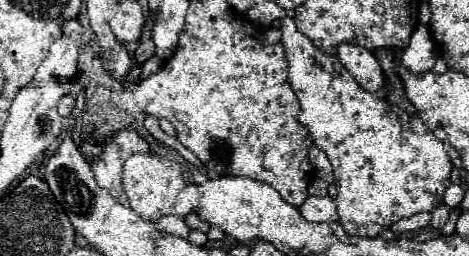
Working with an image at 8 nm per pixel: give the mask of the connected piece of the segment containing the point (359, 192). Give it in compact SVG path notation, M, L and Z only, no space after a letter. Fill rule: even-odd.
M286 17L282 21L282 45L290 61L288 83L302 107L296 121L312 133L314 145L328 153L328 159L333 166L334 179L336 179L334 183L338 187L336 203L338 203L338 215L344 231L348 235L364 235L364 237L376 235L404 217L416 215L420 211L430 213L432 207L438 207L442 203L442 195L448 187L450 171L452 171L452 161L448 157L444 143L436 139L420 119L414 119L414 129L410 131L406 125L406 113L398 105L386 99L376 99L376 95L364 91L350 75L350 71L334 55L316 51L314 43L296 29L292 17ZM344 139L352 141L350 149L348 145L346 149L340 149L342 147L340 141Z

